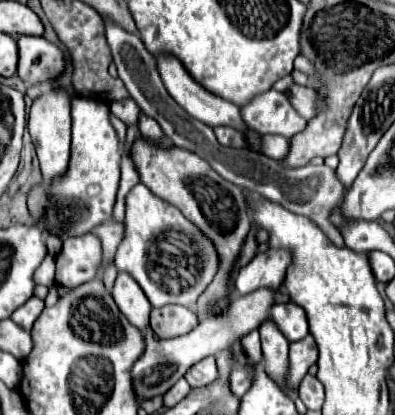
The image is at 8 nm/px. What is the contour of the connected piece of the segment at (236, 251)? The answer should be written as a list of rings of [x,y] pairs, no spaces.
[[[140,137],[132,147],[132,159],[140,173],[140,181],[162,201],[180,209],[180,213],[192,221],[214,245],[218,253],[218,273],[212,283],[198,297],[196,313],[200,317],[220,315],[230,305],[230,295],[234,291],[234,267],[240,259],[242,243],[250,231],[250,217],[246,211],[246,197],[238,185],[222,179],[204,159],[180,149],[180,147],[156,147],[148,139]]]

